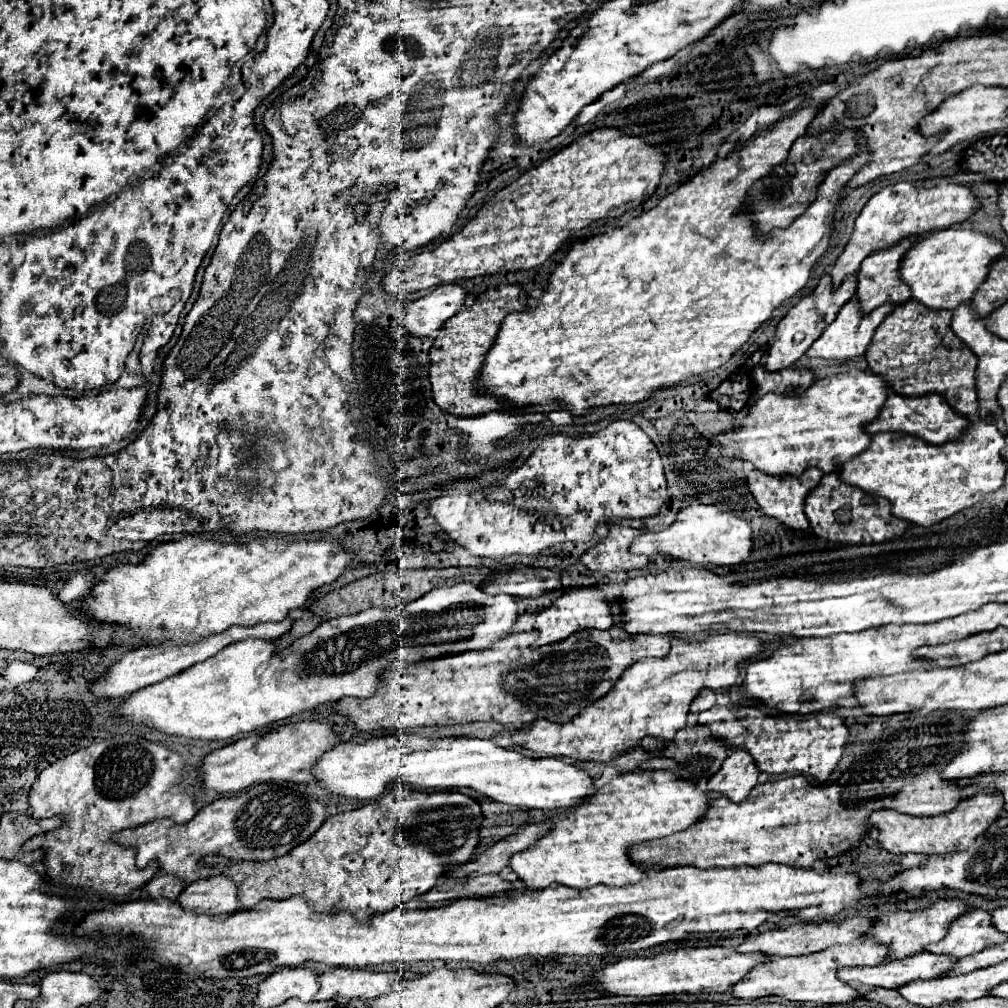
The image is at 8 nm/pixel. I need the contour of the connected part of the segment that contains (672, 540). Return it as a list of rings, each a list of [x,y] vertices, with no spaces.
[[[691,504],[683,508],[677,514],[677,520],[661,530],[661,532],[643,532],[639,540],[633,542],[631,548],[633,554],[643,554],[643,556],[653,556],[653,554],[667,554],[675,560],[689,562],[693,566],[733,566],[743,560],[747,560],[753,552],[753,540],[751,540],[751,526],[731,514],[715,508],[713,504]]]

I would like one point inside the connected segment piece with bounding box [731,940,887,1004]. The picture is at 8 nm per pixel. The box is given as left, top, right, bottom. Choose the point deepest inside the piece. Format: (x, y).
(813, 978)

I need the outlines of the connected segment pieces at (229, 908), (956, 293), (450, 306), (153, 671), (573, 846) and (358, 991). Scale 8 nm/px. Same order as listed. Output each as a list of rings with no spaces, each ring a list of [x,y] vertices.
[[[213,876],[195,880],[185,886],[177,902],[193,912],[213,912],[213,914],[233,914],[243,910],[237,898],[237,884],[229,876]]]
[[[945,228],[945,230],[919,238],[907,250],[907,254],[901,258],[901,264],[899,264],[899,276],[911,288],[913,300],[921,302],[923,306],[931,310],[955,310],[959,304],[973,298],[973,292],[979,288],[981,280],[985,280],[989,272],[989,264],[997,260],[1001,254],[1003,254],[1003,246],[983,232],[975,232],[969,228]]]
[[[459,284],[437,286],[427,296],[413,300],[405,308],[403,328],[413,336],[433,336],[465,304],[467,290]]]
[[[287,616],[281,622],[261,622],[261,624],[255,624],[255,626],[231,626],[225,632],[211,634],[211,636],[199,638],[199,640],[189,642],[189,644],[175,646],[173,642],[167,642],[167,644],[159,644],[159,646],[143,646],[143,648],[131,650],[117,664],[111,666],[111,670],[105,674],[105,678],[99,680],[97,688],[93,688],[93,692],[97,692],[97,696],[109,696],[109,698],[137,692],[137,690],[141,690],[145,686],[151,686],[151,684],[161,682],[161,680],[173,676],[173,674],[179,674],[179,672],[187,670],[189,666],[193,666],[197,662],[203,662],[203,660],[211,658],[221,648],[225,648],[225,646],[229,646],[233,642],[239,642],[239,640],[245,640],[245,638],[277,640],[277,638],[281,638],[291,628],[291,624],[293,624],[293,618]]]
[[[669,770],[627,772],[599,788],[589,804],[577,806],[567,818],[553,824],[551,832],[533,848],[517,852],[511,868],[527,888],[545,888],[553,882],[571,888],[633,884],[643,880],[649,870],[631,862],[629,848],[689,828],[705,816],[709,802],[707,790],[693,780],[675,778]]]
[[[333,968],[327,970],[319,976],[319,992],[317,992],[317,1000],[331,1000],[337,996],[343,998],[377,998],[389,990],[393,990],[393,982],[403,980],[397,972],[371,972],[371,970],[359,970],[359,968]]]

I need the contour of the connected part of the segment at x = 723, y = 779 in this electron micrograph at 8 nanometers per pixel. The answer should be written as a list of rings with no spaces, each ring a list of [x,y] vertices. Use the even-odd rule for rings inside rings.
[[[731,748],[721,768],[709,778],[709,790],[721,792],[733,802],[741,802],[759,782],[759,768],[745,748]]]

